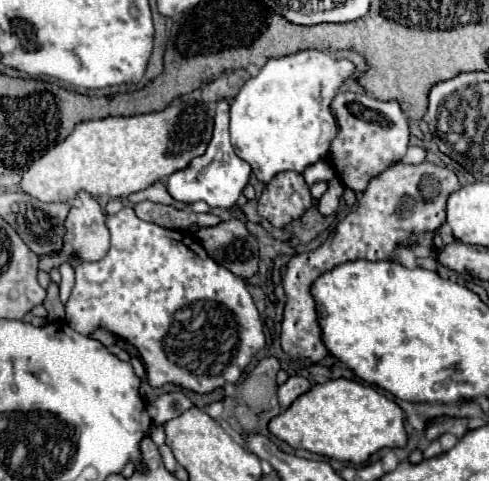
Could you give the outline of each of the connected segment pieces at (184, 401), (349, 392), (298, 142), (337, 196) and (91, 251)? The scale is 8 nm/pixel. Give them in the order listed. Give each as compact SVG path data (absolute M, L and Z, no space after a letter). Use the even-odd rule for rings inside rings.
M169 392L149 404L149 414L157 424L163 426L167 420L181 416L189 408L193 408L193 402L183 392Z
M345 378L315 384L291 408L273 418L269 430L293 448L305 448L313 454L353 464L367 462L381 448L403 448L407 444L403 410L375 388Z
M301 50L269 60L255 78L243 84L231 102L231 144L263 184L279 172L295 170L301 174L307 166L327 158L329 146L337 136L331 100L353 74L351 60L335 60L321 50Z
M339 178L329 180L327 192L319 198L319 204L317 204L319 212L321 212L321 214L333 214L333 212L337 210L337 206L339 206L339 200L341 200L341 196L343 196L343 190L345 190L345 186L341 184Z
M81 192L79 200L81 206L71 208L67 220L65 220L65 246L63 252L57 256L45 256L39 260L39 268L49 272L51 268L57 268L61 262L71 260L73 264L79 264L83 260L99 260L105 256L109 248L109 232L105 226L105 214L99 208L97 200L89 194ZM71 252L77 252L79 258L73 260Z

